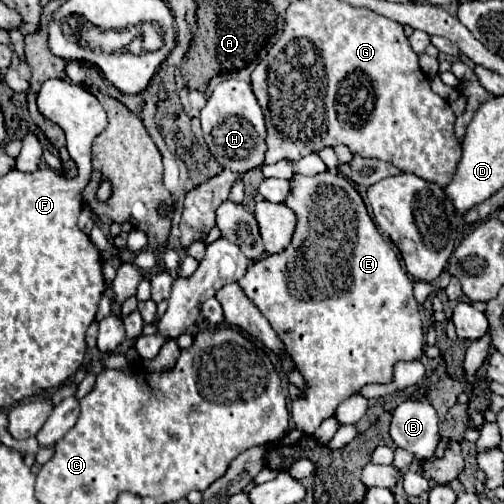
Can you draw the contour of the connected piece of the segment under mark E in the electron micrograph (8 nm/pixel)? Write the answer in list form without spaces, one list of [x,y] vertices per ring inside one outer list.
[[[330,171],[318,173],[316,177],[294,173],[290,183],[292,187],[284,205],[288,205],[298,219],[290,247],[254,261],[238,285],[280,335],[288,355],[308,383],[304,397],[292,401],[290,413],[296,427],[312,435],[324,419],[334,417],[340,401],[368,383],[390,383],[396,363],[420,359],[424,353],[424,331],[420,305],[412,293],[412,279],[368,217],[356,187],[346,177]]]

